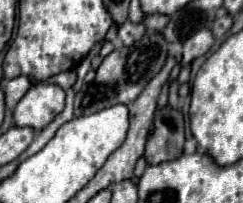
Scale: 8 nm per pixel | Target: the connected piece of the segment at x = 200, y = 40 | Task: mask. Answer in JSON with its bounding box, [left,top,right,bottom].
[182,29,214,65]

